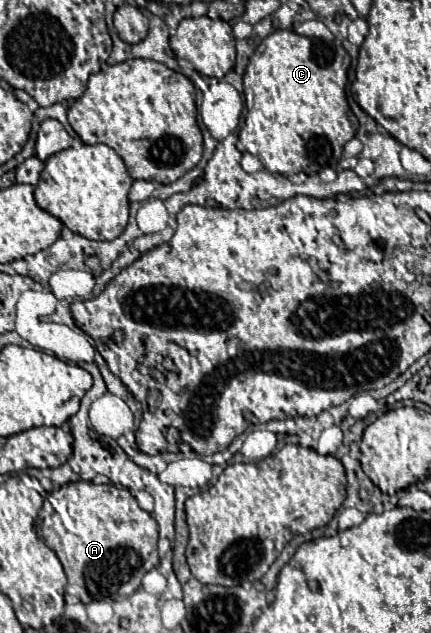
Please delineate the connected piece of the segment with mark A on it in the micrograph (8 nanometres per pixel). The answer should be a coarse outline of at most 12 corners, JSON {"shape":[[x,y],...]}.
{"shape":[[128,489],[48,493],[36,528],[66,593],[118,601],[158,565]]}

